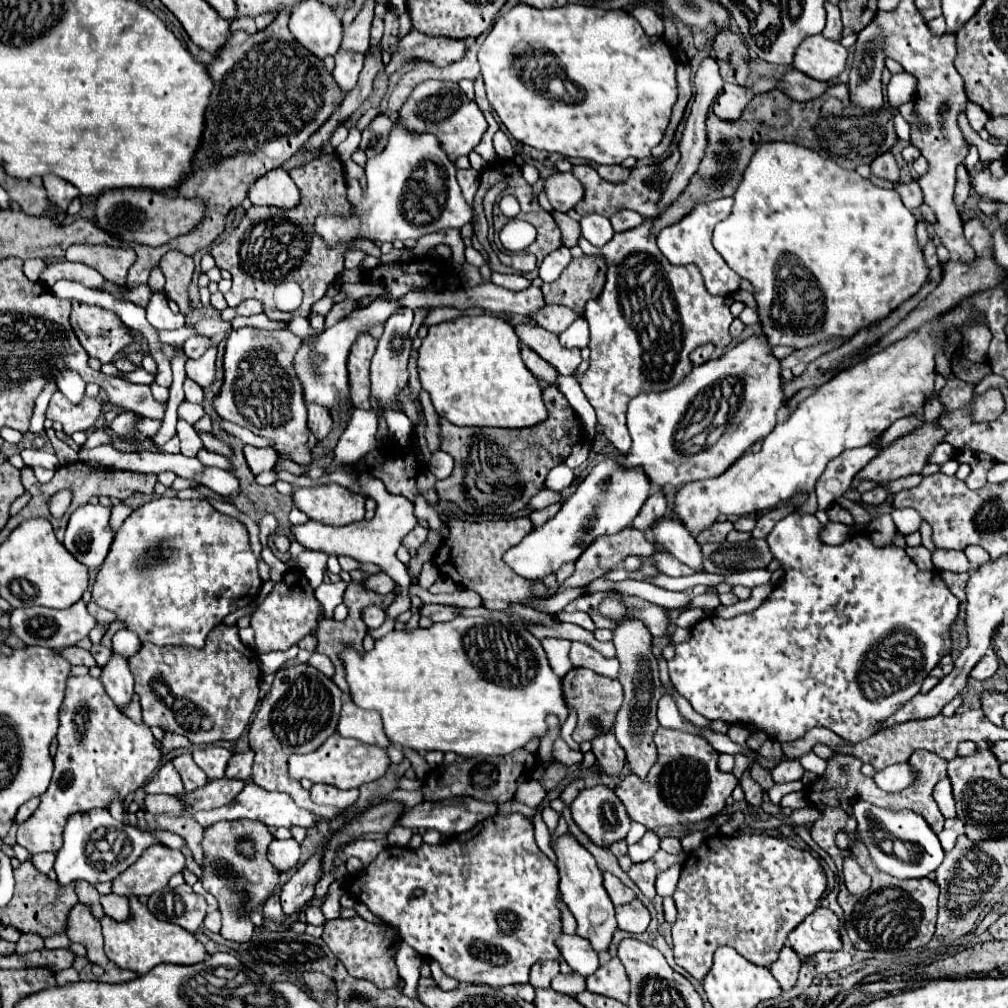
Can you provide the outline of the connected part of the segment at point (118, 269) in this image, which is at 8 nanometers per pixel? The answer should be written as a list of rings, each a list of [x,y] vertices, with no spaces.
[[[80,244],[69,247],[65,258],[69,262],[85,262],[87,266],[95,268],[105,280],[123,284],[127,270],[135,262],[135,252],[123,248]]]

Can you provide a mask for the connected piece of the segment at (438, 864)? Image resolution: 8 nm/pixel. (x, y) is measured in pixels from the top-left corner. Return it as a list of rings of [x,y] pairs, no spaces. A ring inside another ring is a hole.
[[[523,814],[491,816],[477,828],[453,836],[447,844],[423,844],[413,850],[413,854],[409,850],[411,848],[387,846],[357,876],[359,882],[345,882],[345,890],[375,916],[397,926],[401,940],[421,956],[439,962],[447,976],[459,982],[489,984],[493,988],[525,984],[537,960],[559,958],[555,946],[555,938],[561,934],[561,918],[555,902],[559,874],[551,860],[537,848],[529,818]],[[413,890],[421,890],[421,896],[411,898]]]

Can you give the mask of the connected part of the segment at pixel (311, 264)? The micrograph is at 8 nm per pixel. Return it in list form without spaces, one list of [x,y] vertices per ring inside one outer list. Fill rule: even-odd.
[[[325,154],[313,162],[289,172],[293,182],[301,190],[301,204],[293,210],[279,210],[271,206],[251,206],[241,224],[225,236],[225,240],[211,246],[211,256],[217,268],[225,268],[233,276],[233,286],[225,294],[227,306],[237,306],[243,300],[255,298],[263,304],[263,314],[269,320],[289,320],[289,316],[309,316],[317,300],[321,300],[327,288],[343,272],[343,248],[325,248],[321,238],[313,232],[315,216],[319,214],[347,214],[349,202],[345,196],[343,166],[335,154]],[[281,282],[297,282],[303,288],[303,304],[291,312],[279,312],[273,308],[273,286]]]

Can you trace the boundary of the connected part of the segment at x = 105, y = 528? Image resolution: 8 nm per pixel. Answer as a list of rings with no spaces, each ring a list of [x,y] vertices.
[[[85,504],[77,508],[65,530],[65,548],[87,568],[99,568],[113,542],[109,526],[111,510],[101,504]]]

